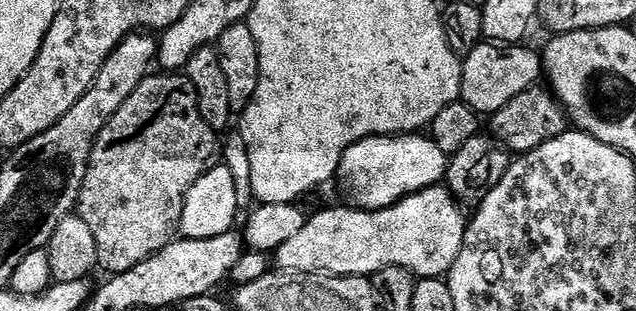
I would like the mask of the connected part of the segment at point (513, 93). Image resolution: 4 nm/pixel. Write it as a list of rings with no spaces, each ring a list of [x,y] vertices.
[[[480,43],[462,58],[461,99],[480,115],[501,111],[509,99],[517,99],[521,91],[540,80],[543,62],[538,52],[526,49],[523,43]]]

